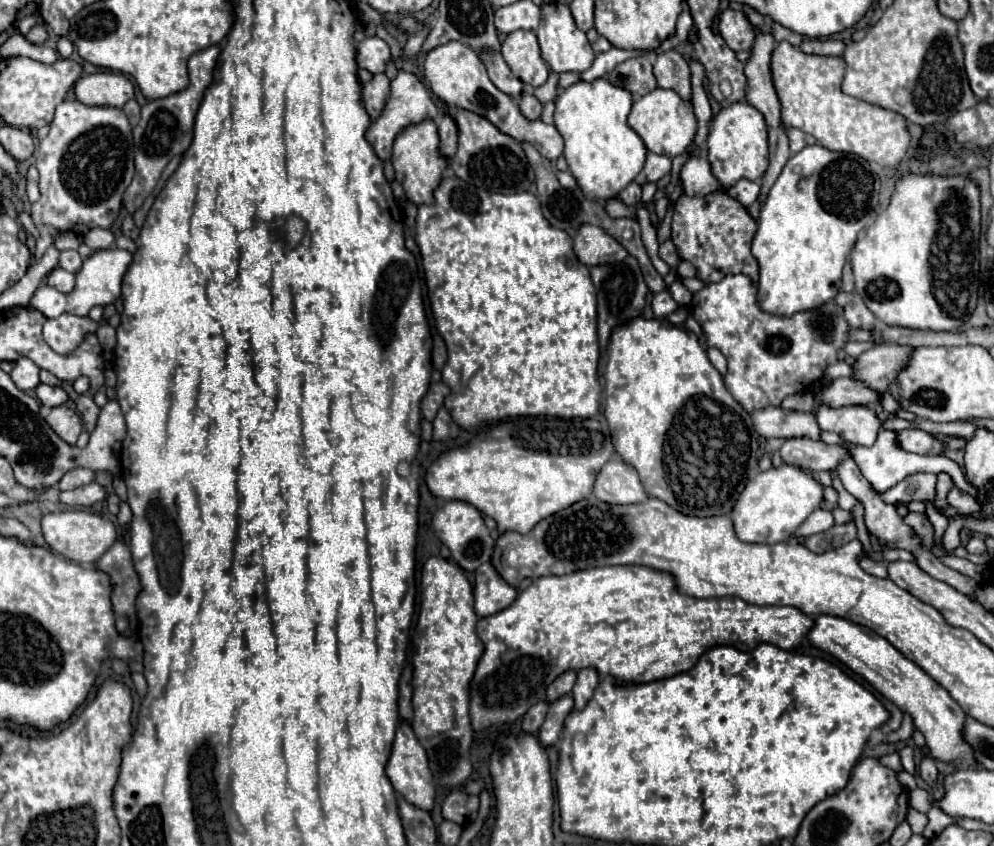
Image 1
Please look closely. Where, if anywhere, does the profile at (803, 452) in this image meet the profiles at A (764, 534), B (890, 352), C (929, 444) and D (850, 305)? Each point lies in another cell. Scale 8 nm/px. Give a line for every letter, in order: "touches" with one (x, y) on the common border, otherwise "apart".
A: touches (801, 468)
B: apart
C: apart
D: apart

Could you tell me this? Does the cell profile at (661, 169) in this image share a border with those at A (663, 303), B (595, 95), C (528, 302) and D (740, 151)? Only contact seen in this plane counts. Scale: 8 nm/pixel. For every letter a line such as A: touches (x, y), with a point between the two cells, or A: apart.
A: apart
B: touches (642, 165)
C: apart
D: apart

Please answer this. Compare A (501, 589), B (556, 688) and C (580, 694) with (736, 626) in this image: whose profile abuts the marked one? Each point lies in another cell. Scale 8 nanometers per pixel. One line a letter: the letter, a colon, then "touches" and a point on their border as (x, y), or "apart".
A: touches (502, 609)
B: touches (555, 679)
C: touches (590, 667)

